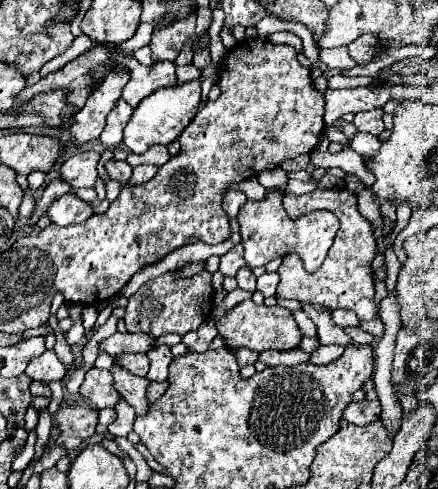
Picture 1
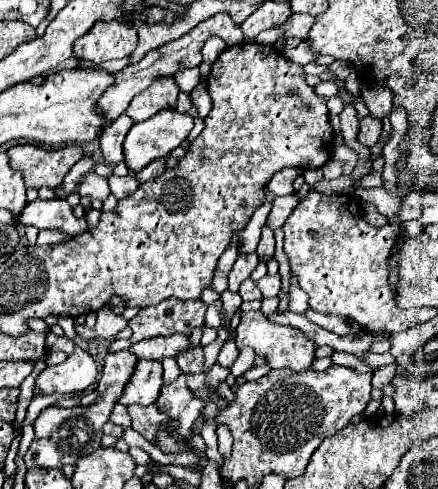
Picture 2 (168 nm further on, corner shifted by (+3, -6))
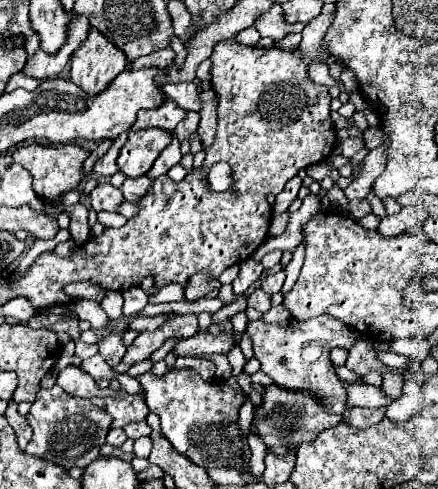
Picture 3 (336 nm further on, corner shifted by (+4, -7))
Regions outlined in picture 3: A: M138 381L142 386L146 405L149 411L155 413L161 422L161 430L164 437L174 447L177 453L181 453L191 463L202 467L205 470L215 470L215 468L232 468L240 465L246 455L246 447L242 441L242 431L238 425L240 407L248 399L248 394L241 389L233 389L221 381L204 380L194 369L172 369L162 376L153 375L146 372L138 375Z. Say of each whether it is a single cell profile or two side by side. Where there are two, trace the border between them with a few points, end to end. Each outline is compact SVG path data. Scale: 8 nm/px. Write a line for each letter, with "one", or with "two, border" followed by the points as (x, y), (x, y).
A: one

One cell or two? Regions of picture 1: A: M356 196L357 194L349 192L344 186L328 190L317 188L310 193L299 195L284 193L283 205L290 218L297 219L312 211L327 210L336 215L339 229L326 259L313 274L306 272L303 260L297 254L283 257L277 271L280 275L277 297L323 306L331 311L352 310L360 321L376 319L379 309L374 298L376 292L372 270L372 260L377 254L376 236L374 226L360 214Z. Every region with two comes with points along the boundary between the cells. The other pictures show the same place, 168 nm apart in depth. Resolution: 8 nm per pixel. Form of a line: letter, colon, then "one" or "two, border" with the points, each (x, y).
A: one

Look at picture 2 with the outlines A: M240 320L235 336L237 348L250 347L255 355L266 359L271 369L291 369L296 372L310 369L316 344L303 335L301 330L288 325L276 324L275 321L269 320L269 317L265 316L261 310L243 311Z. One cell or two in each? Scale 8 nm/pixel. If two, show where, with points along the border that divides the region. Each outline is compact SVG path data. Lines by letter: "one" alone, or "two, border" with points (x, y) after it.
A: one

